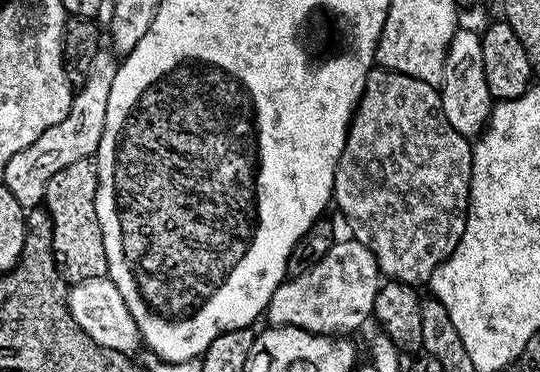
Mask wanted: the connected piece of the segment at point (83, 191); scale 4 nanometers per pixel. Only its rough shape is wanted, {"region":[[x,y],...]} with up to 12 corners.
{"region":[[86,158],[47,182],[53,257],[77,282],[109,275],[97,165]]}

